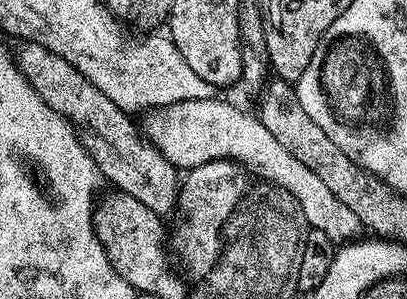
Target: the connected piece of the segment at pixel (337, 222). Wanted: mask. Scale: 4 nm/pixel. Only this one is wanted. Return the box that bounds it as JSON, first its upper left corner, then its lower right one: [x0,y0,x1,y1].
[143,97,362,245]

